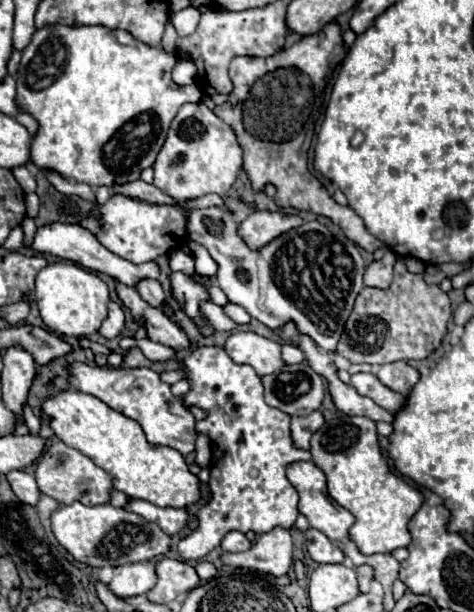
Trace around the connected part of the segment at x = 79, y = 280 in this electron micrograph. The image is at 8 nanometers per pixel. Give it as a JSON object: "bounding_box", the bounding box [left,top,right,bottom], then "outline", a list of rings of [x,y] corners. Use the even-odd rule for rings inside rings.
{"bounding_box":[36,262,108,336],"outline":[[[56,262],[44,266],[36,276],[36,304],[40,316],[48,328],[62,336],[90,336],[98,332],[100,324],[106,320],[108,310],[108,286],[94,274],[72,262]]]}

